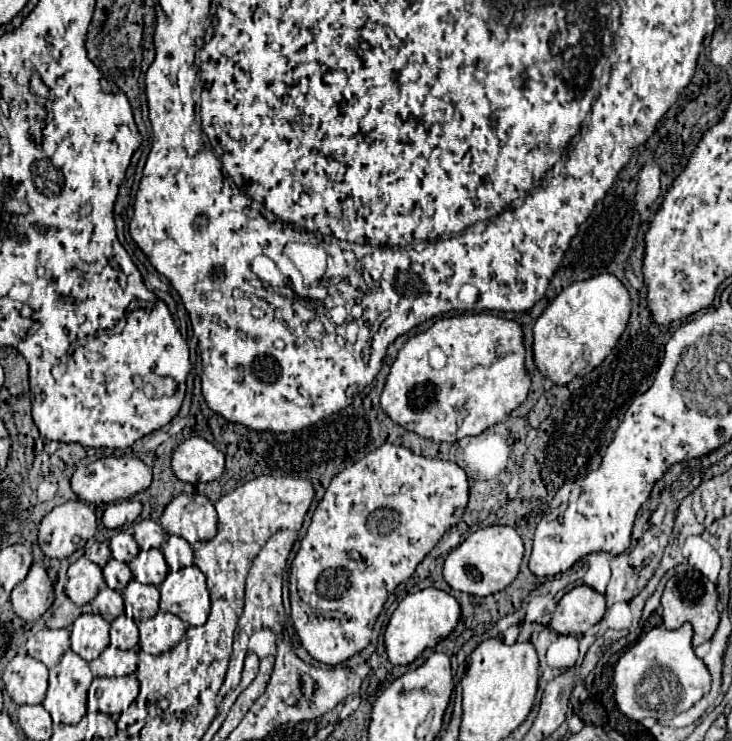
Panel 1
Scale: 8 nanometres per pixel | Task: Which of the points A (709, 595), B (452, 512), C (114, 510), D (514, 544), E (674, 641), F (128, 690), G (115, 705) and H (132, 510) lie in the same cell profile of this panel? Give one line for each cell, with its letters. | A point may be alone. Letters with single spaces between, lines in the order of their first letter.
A
B
C H
D
E
F G

